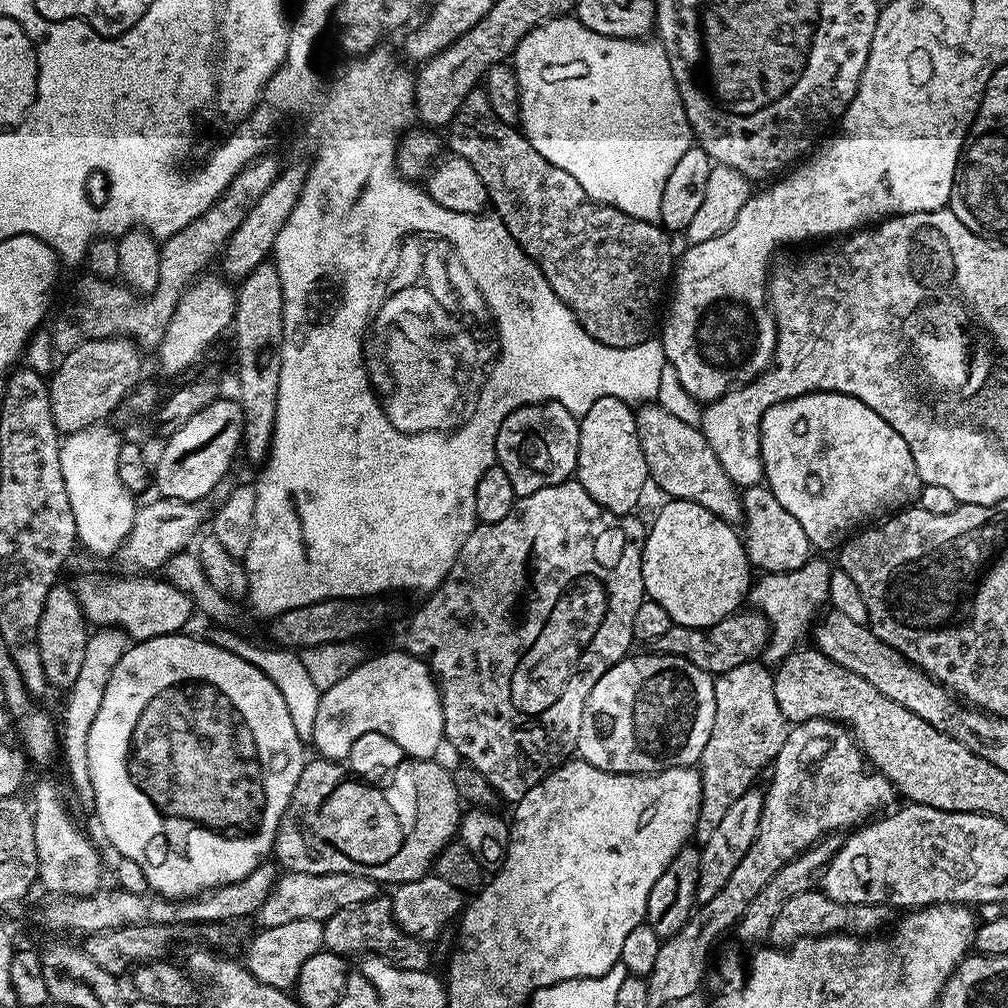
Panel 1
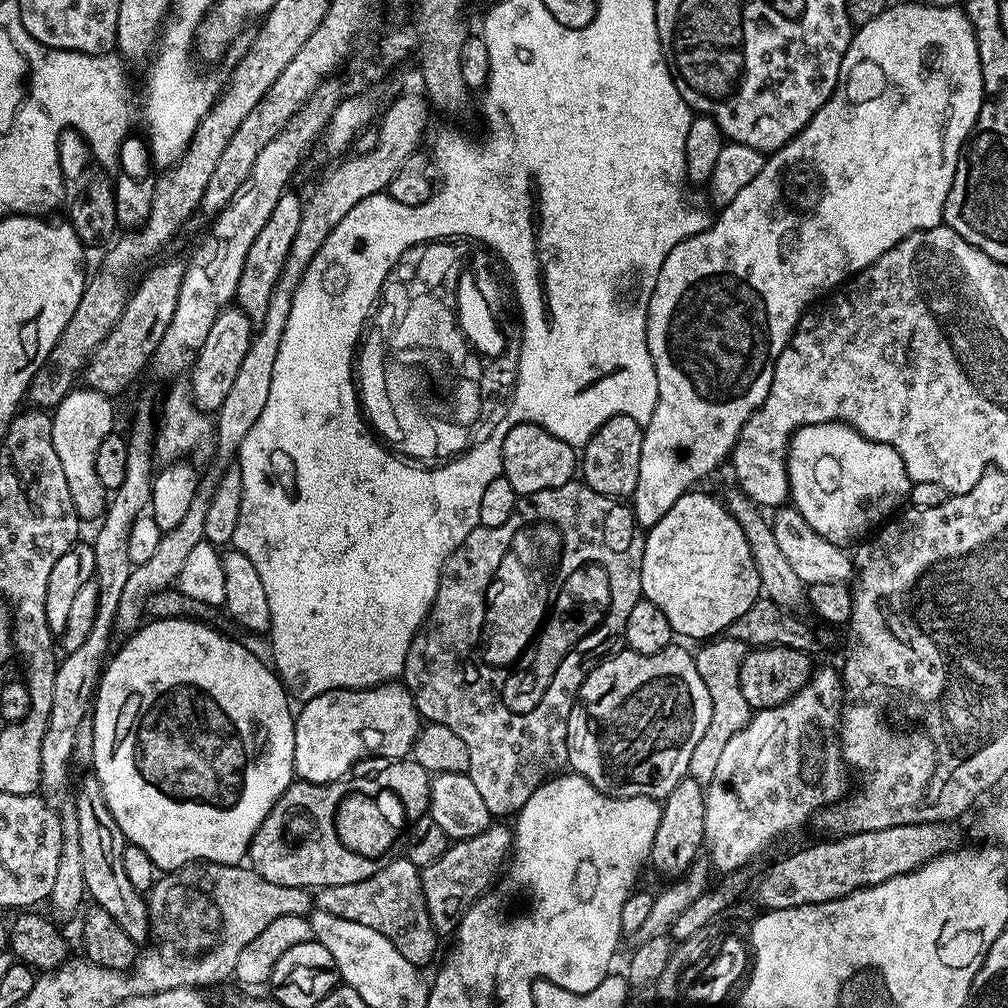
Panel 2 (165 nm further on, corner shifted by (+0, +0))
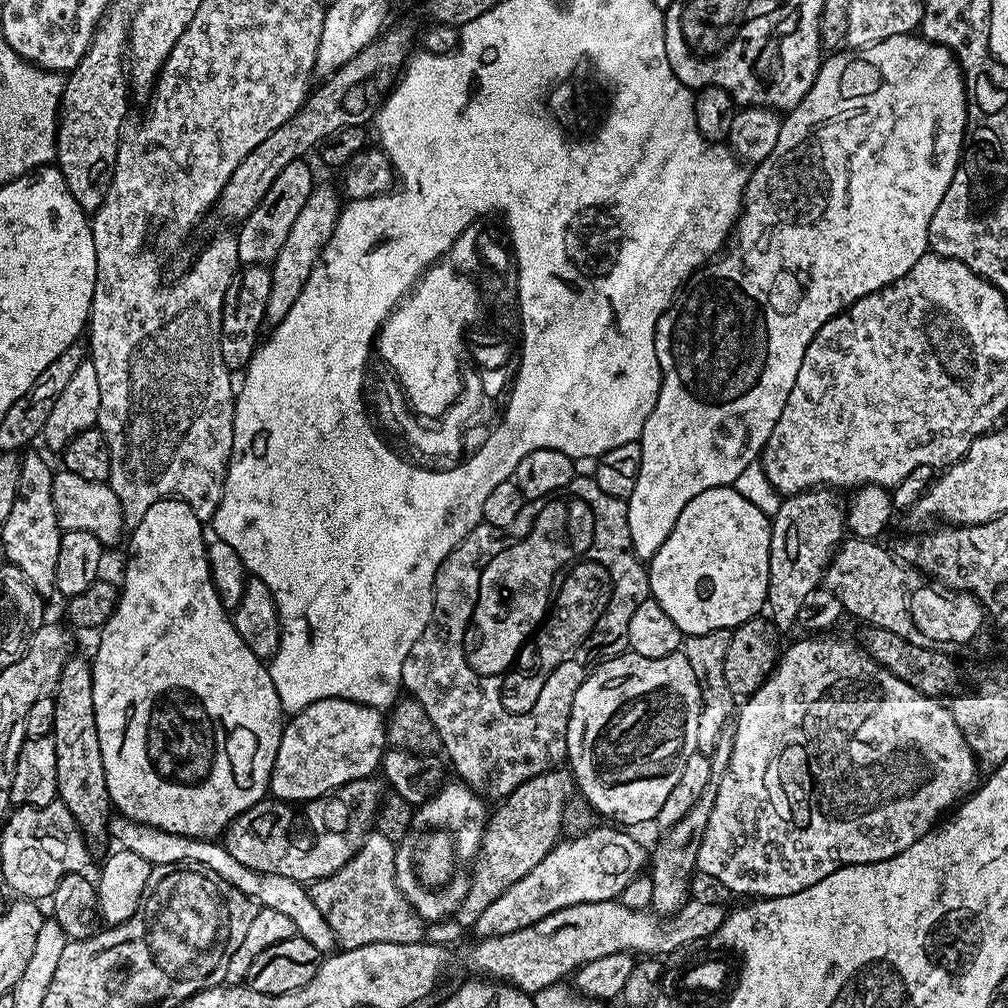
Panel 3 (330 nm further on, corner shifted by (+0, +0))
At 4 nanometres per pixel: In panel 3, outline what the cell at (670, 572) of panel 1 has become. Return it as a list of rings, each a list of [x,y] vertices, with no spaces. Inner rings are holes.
[[[735,486],[702,490],[678,514],[674,530],[658,546],[652,559],[647,561],[648,591],[651,599],[666,610],[666,618],[678,626],[684,636],[697,636],[714,630],[737,628],[742,622],[761,615],[768,598],[770,574],[770,534],[772,521],[758,506],[746,502]]]

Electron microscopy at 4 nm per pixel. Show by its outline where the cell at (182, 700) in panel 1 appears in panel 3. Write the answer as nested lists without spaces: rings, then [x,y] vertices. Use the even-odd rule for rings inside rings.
[[[169,498],[154,502],[140,523],[131,529],[132,557],[124,568],[124,584],[119,589],[119,600],[112,616],[99,629],[100,645],[96,648],[96,660],[92,666],[92,693],[94,694],[94,718],[98,726],[98,742],[102,750],[102,766],[106,774],[108,796],[113,809],[140,824],[149,824],[170,834],[182,834],[195,840],[210,840],[219,837],[234,818],[238,818],[250,806],[269,795],[272,771],[280,745],[282,709],[278,690],[274,690],[272,673],[265,661],[258,659],[254,650],[242,642],[229,609],[224,607],[208,561],[208,544],[204,540],[205,525],[184,500]]]

